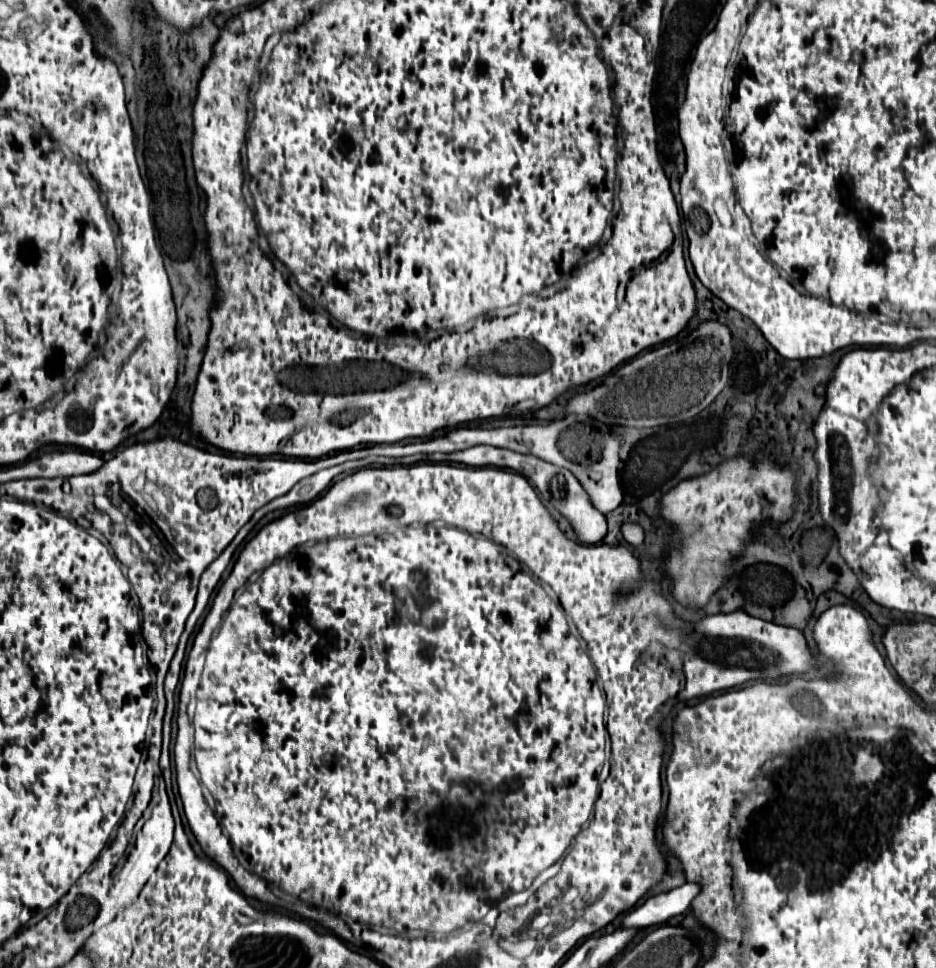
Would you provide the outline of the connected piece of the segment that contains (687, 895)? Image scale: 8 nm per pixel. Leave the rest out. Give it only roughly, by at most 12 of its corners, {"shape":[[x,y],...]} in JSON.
{"shape":[[685,883],[653,895],[623,917],[643,929],[685,913],[699,885]]}

